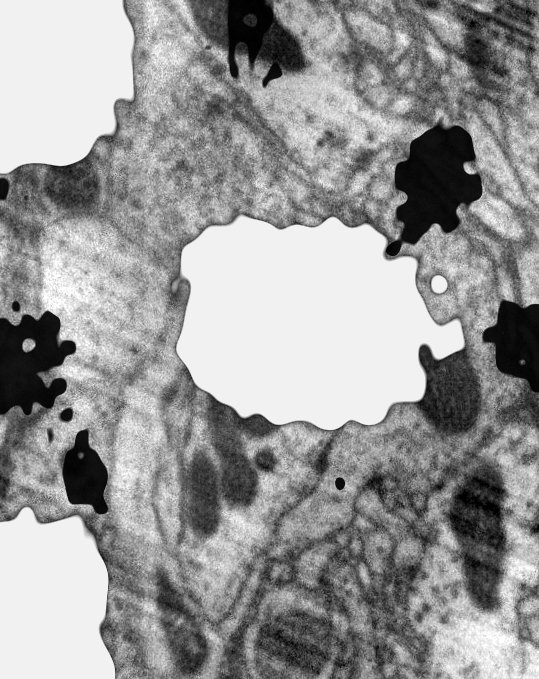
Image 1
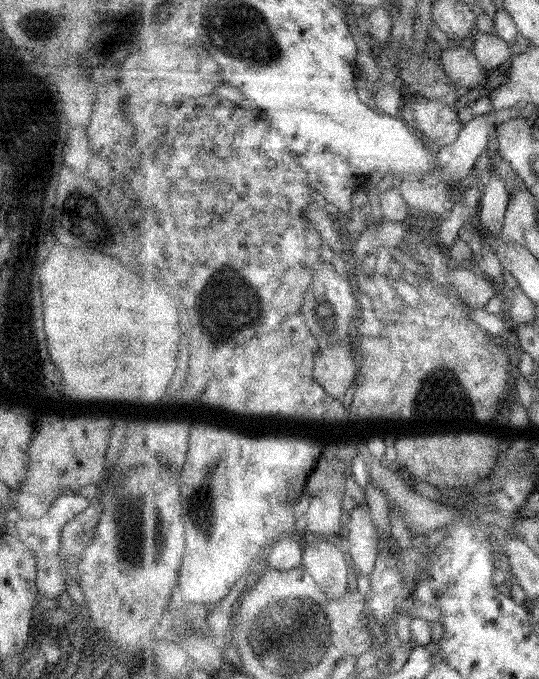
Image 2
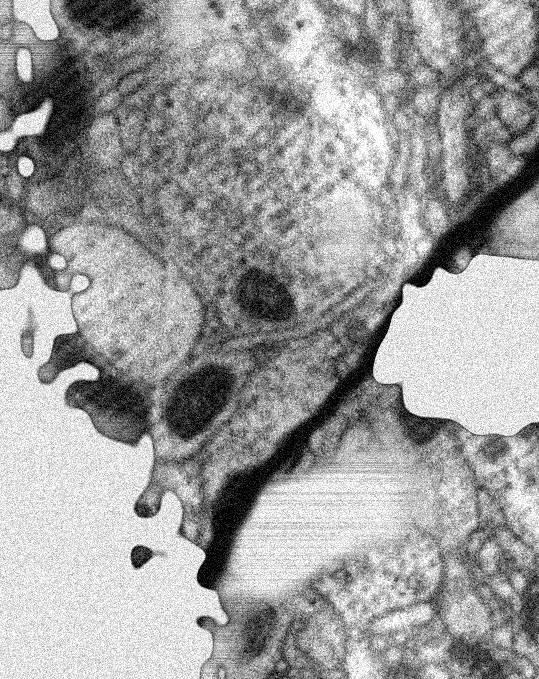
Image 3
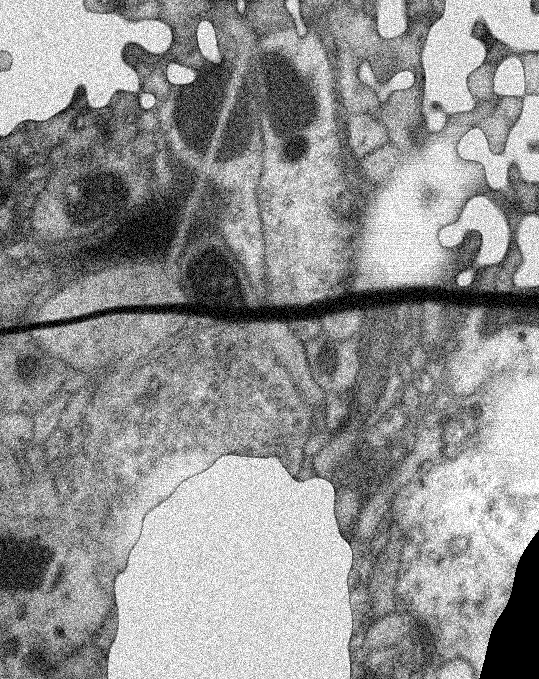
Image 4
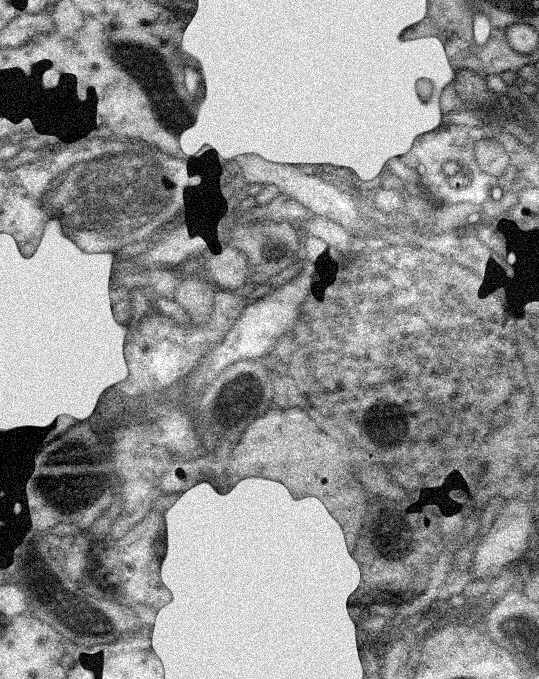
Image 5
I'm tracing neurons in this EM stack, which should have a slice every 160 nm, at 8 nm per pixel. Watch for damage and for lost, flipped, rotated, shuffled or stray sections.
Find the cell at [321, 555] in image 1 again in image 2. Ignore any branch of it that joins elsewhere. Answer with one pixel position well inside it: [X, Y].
[324, 518]

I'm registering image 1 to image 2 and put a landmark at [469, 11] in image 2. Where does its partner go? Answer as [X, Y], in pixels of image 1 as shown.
[469, 4]

